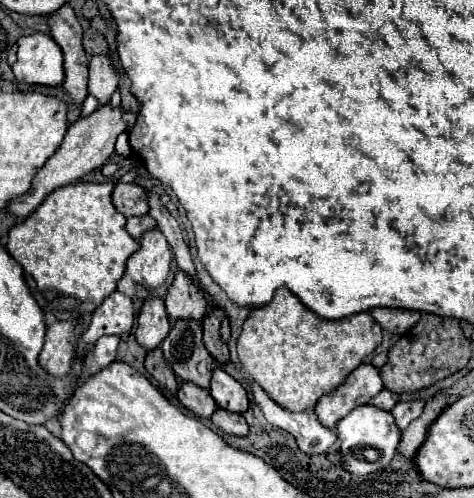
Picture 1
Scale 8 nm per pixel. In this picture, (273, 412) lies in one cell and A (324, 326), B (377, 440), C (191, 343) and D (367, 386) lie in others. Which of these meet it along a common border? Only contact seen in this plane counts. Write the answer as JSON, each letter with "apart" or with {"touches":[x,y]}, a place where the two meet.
{"A":{"touches":[277,402]},"B":{"touches":[336,435]},"C":"apart","D":{"touches":[322,422]}}

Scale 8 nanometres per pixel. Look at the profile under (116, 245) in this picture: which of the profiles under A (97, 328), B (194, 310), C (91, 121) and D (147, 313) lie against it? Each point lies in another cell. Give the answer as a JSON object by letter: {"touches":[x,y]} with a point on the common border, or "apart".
{"A":{"touches":[103,301]},"B":"apart","C":{"touches":[47,197]},"D":"apart"}

